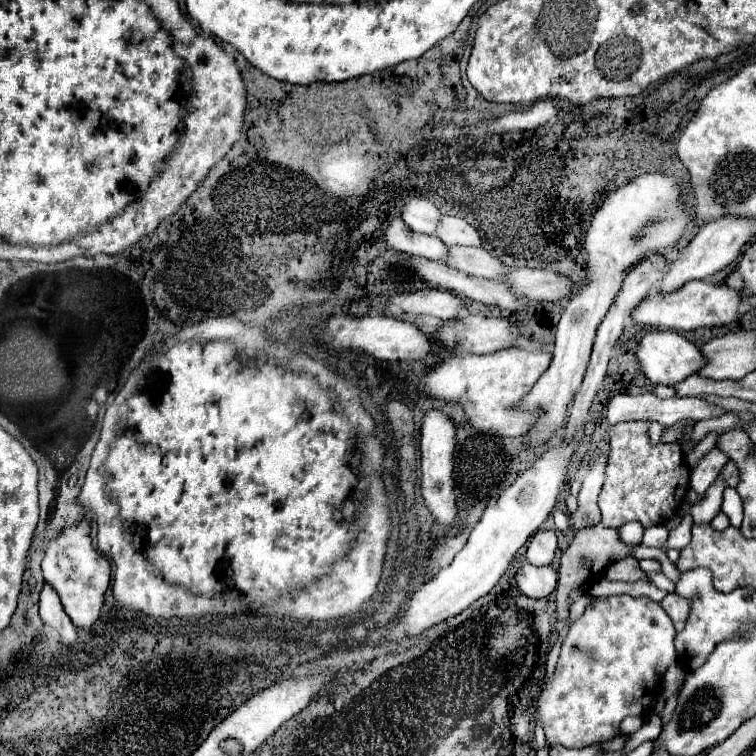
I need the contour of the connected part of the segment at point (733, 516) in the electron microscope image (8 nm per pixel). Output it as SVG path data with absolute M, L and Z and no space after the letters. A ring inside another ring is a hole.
M729 486L725 488L721 512L725 512L729 516L731 526L735 526L735 528L741 526L741 520L743 520L743 502L741 502L741 496L737 494L735 488L729 488Z

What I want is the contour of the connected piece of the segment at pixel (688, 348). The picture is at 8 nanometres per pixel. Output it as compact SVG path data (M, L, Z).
M649 332L649 334L645 334L643 340L639 342L637 358L641 362L645 376L653 384L667 384L667 386L679 384L681 380L689 378L691 374L697 374L707 364L707 358L701 354L701 348L695 346L693 342L685 340L677 332Z

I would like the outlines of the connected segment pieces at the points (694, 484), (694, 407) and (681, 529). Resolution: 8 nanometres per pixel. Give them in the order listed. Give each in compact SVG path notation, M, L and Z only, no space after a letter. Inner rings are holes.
M713 448L701 462L699 466L695 466L695 470L691 470L691 488L701 496L705 494L705 490L715 482L715 478L719 476L719 470L723 468L723 464L729 458L723 456L723 452L719 452L717 448Z
M647 392L647 394L639 394L639 396L629 396L629 394L617 394L613 396L605 410L603 410L603 418L613 426L619 422L629 422L629 420L657 420L661 426L673 426L679 420L705 420L705 418L715 418L721 416L723 410L705 402L703 398L657 398L655 394Z
M685 514L681 524L675 526L673 530L669 530L669 538L667 538L665 548L683 550L689 544L689 540L691 540L691 524L693 524L693 518L689 514Z

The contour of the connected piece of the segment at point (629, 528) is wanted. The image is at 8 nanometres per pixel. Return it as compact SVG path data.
M629 522L629 524L625 524L625 526L619 528L621 540L629 542L629 544L639 544L641 538L643 538L643 532L645 532L645 528L639 522Z

